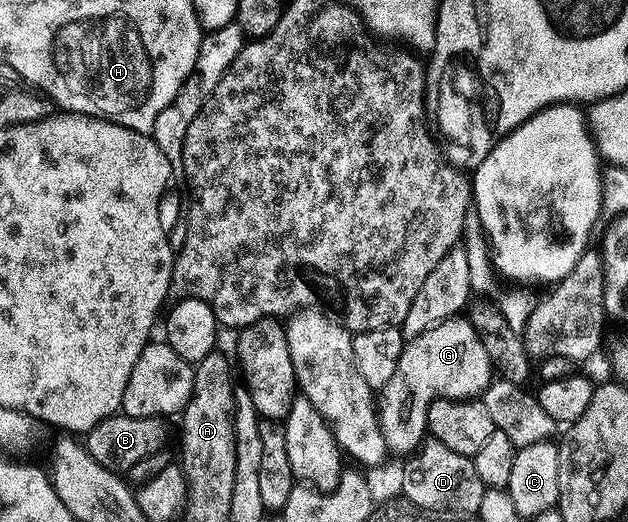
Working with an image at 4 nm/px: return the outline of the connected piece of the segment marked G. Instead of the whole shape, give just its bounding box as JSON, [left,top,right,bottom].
[376,317,494,455]

